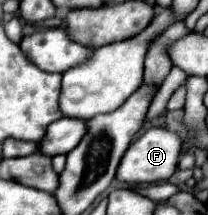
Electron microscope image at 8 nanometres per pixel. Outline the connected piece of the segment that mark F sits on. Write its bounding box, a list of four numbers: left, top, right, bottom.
[116,127,182,183]

